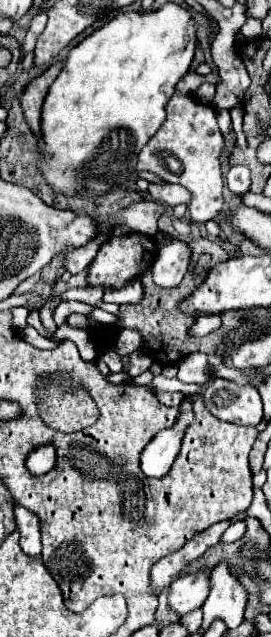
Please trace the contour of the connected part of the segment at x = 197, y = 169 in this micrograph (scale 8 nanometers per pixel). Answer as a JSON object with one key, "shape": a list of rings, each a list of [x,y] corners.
{"shape":[[[175,93],[167,103],[167,121],[141,149],[137,165],[131,173],[131,181],[139,179],[141,171],[151,171],[163,177],[167,183],[179,183],[193,195],[189,215],[193,221],[209,221],[223,211],[223,177],[221,177],[221,153],[225,149],[225,137],[217,125],[217,113],[209,103],[201,103],[191,93]]]}

